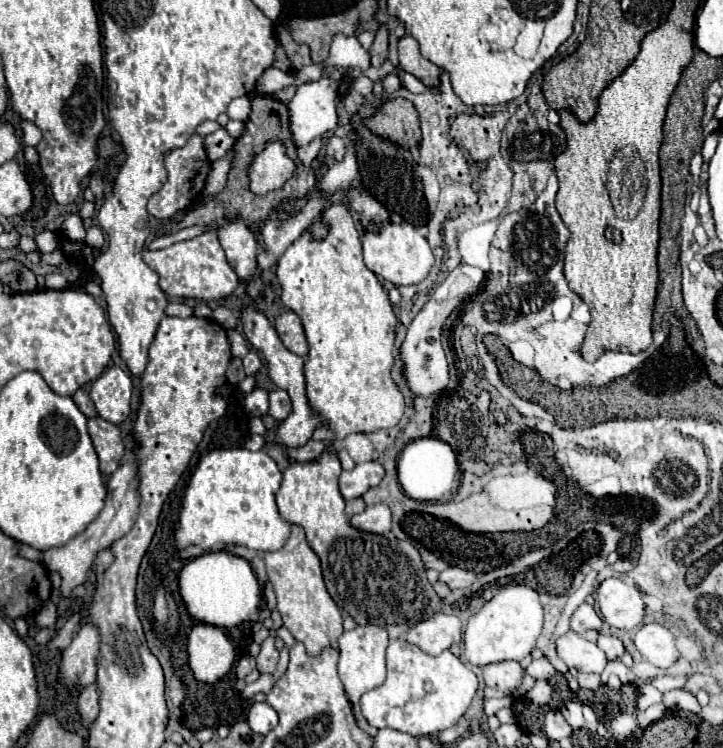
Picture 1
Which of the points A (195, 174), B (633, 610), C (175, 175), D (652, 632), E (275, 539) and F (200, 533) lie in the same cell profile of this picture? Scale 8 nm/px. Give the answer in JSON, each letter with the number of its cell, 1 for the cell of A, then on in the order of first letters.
{"A":1,"B":2,"C":1,"D":3,"E":4,"F":4}

